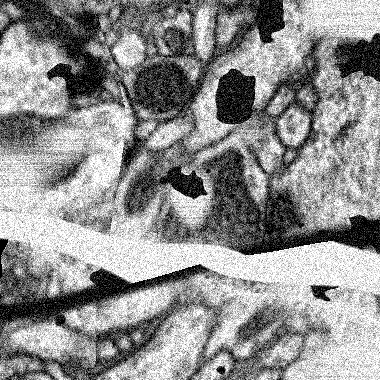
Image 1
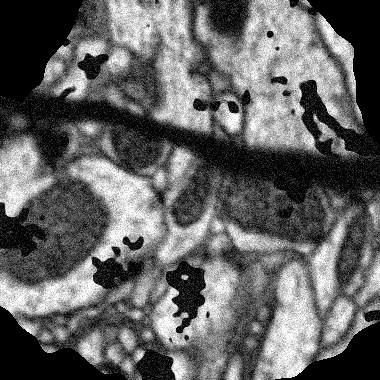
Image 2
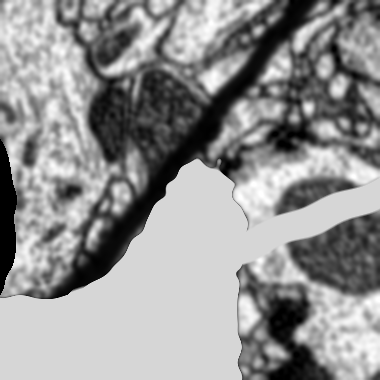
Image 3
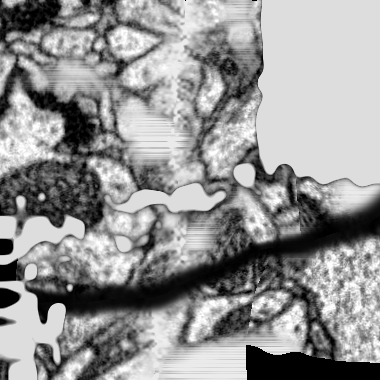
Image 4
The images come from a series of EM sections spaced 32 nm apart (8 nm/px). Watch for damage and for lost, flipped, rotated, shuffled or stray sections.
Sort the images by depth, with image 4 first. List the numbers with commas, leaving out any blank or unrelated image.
4, 2, 1, 3

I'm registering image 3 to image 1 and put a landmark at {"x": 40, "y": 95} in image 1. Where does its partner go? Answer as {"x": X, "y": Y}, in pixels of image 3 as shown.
{"x": 338, "y": 309}

